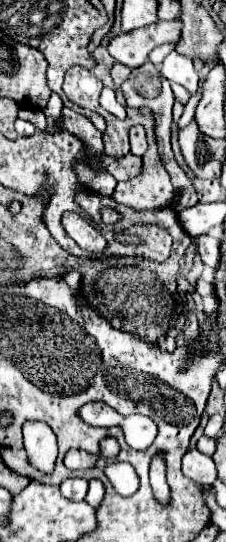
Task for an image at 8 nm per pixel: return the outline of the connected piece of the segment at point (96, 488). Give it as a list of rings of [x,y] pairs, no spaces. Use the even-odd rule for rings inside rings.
[[[91,479],[89,481],[89,493],[85,497],[85,501],[89,501],[93,507],[99,507],[101,499],[103,499],[103,493],[105,493],[105,487],[99,479]]]

